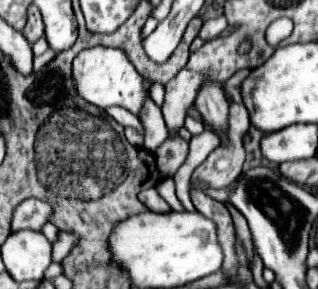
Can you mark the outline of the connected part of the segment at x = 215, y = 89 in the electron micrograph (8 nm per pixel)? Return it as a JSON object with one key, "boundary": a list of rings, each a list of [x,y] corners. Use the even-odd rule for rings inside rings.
{"boundary":[[[204,83],[196,101],[196,111],[202,121],[218,135],[220,145],[228,143],[228,99],[224,97],[220,83]]]}

